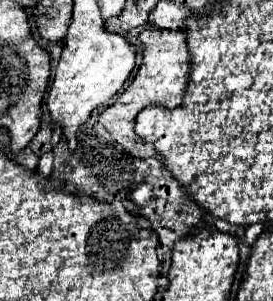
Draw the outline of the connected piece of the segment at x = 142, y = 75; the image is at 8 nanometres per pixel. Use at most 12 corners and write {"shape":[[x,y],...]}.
{"shape":[[145,28],[141,66],[99,124],[131,156],[157,156],[135,136],[147,106],[181,104],[187,32]]}

